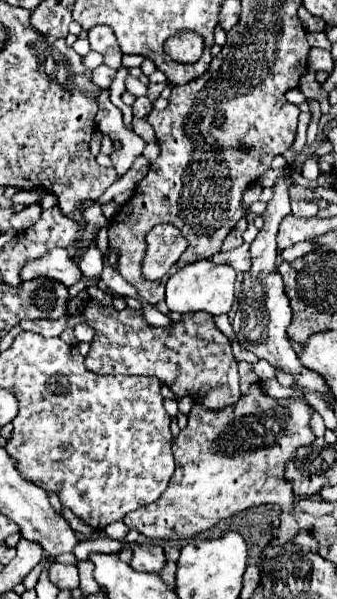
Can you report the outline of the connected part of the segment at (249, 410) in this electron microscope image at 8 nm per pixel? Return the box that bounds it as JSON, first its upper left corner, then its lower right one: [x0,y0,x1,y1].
[123,362,315,546]

